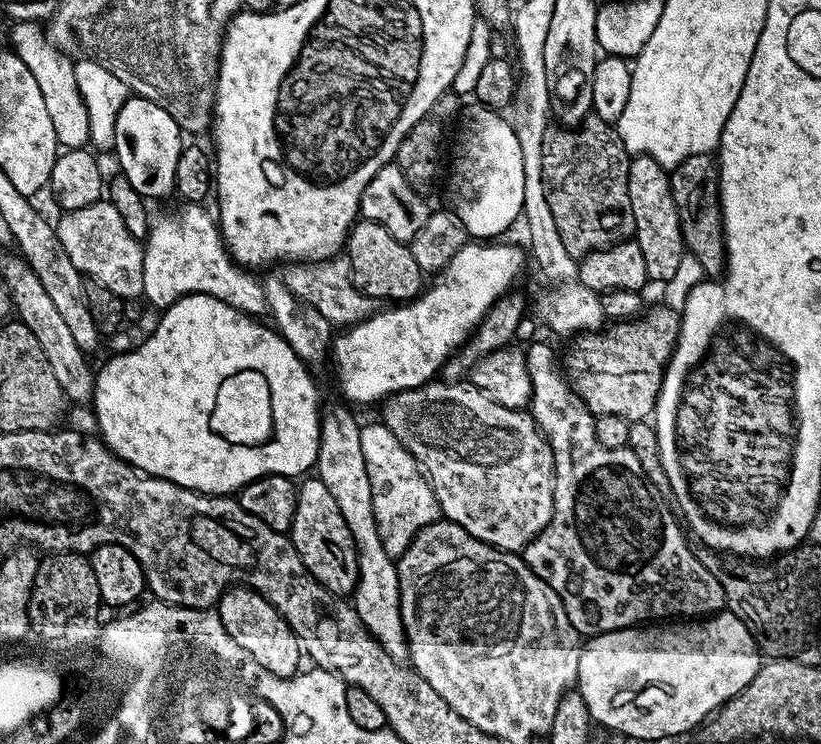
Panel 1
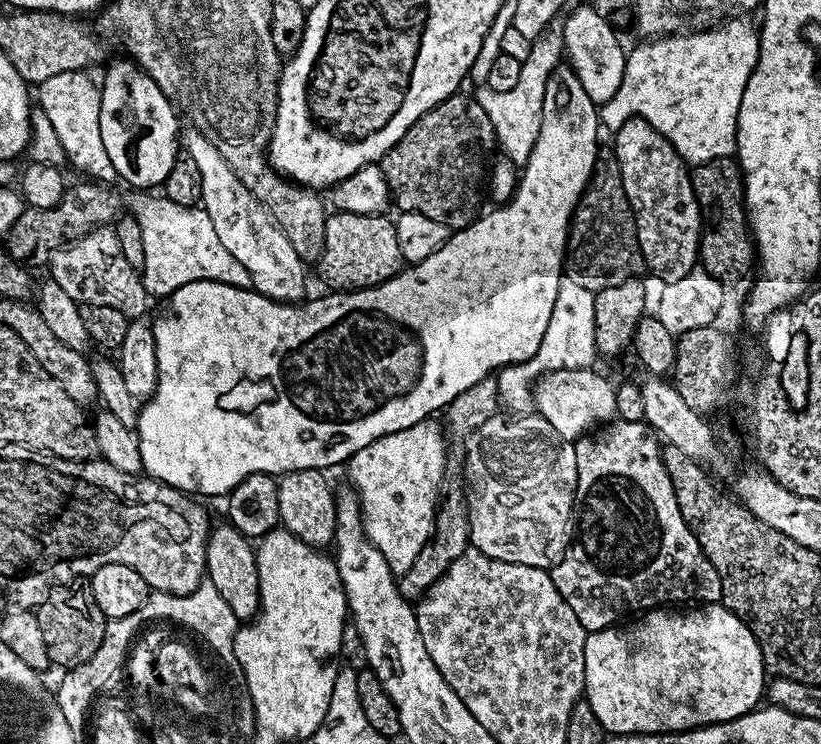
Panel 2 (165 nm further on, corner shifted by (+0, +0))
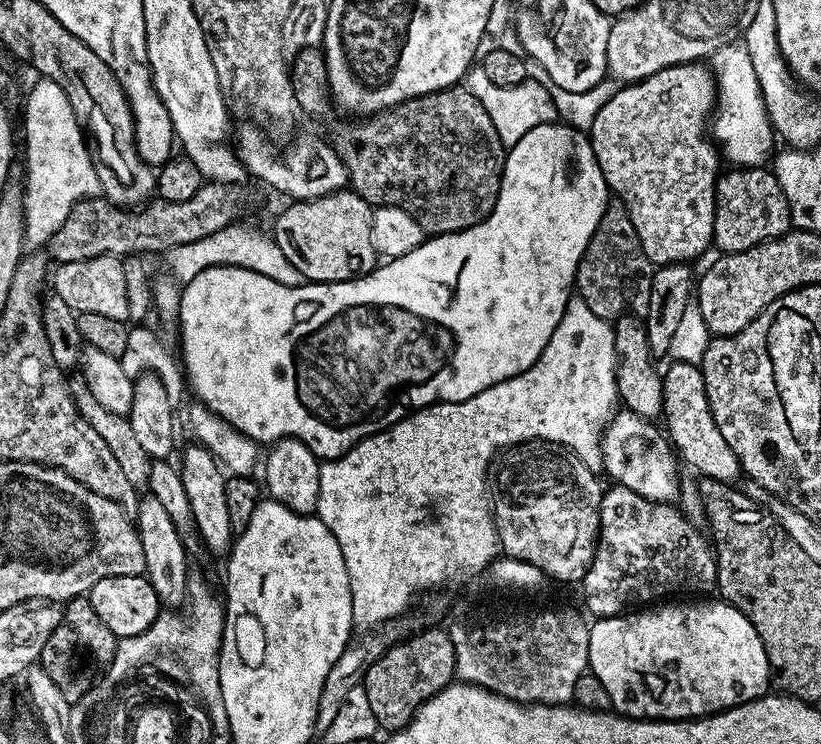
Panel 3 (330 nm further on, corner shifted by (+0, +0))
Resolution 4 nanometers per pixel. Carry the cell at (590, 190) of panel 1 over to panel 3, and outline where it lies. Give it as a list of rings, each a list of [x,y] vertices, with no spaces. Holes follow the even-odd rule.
[[[612,202],[609,203],[608,209],[606,209],[602,214],[602,222],[598,222],[598,230],[594,230],[594,234],[590,238],[590,242],[586,246],[586,250],[582,254],[582,258],[578,262],[574,292],[579,299],[586,302],[586,306],[590,306],[590,310],[594,310],[594,314],[598,314],[598,318],[602,318],[603,320],[615,322],[622,316],[638,316],[643,318],[648,315],[648,307],[650,306],[650,286],[652,285],[653,271],[653,262],[650,258],[646,258],[646,254],[642,250],[642,242],[638,238],[638,230],[634,230],[634,222],[630,222],[630,214],[624,209],[623,204],[619,202]]]

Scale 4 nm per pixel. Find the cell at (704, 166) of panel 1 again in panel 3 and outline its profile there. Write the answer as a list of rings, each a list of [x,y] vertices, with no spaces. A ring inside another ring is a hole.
[[[764,166],[758,168],[737,167],[735,170],[728,171],[716,178],[716,209],[714,210],[712,244],[720,247],[721,253],[750,250],[754,246],[765,244],[768,240],[777,240],[778,237],[793,231],[792,211],[786,202],[786,194],[782,194],[782,186],[778,182],[775,172]]]

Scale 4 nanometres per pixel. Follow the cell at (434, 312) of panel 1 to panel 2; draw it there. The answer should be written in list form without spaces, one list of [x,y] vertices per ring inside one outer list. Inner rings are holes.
[[[561,62],[546,82],[541,129],[532,153],[528,160],[523,161],[512,197],[496,206],[493,212],[485,211],[465,228],[453,231],[447,242],[438,250],[434,250],[434,254],[430,254],[430,258],[405,267],[397,276],[382,282],[377,288],[336,290],[328,294],[332,296],[320,296],[317,300],[308,298],[303,302],[271,300],[252,288],[235,288],[213,280],[190,282],[174,290],[172,295],[163,301],[164,309],[161,310],[160,317],[156,321],[152,320],[150,324],[154,342],[157,343],[157,386],[156,391],[143,401],[135,428],[135,434],[140,439],[143,471],[151,479],[160,480],[179,492],[195,494],[200,498],[224,498],[234,486],[238,486],[238,482],[242,482],[250,474],[283,474],[311,468],[329,470],[328,468],[334,467],[335,464],[343,465],[351,460],[358,450],[362,450],[362,446],[370,446],[370,442],[386,434],[406,430],[436,414],[432,412],[439,413],[446,409],[463,391],[470,390],[475,383],[493,375],[497,370],[527,360],[542,342],[546,326],[550,326],[550,314],[554,314],[554,298],[558,298],[558,286],[562,279],[568,247],[568,225],[572,223],[572,211],[576,208],[596,166],[596,139],[599,138],[600,132],[602,133],[602,125],[598,105],[592,101],[590,94],[586,94],[586,90],[582,90],[582,82],[578,82],[578,74],[574,74],[571,64]]]

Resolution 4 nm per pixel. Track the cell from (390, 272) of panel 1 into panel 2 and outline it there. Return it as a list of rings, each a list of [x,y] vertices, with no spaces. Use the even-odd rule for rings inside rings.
[[[333,211],[324,222],[324,249],[320,251],[320,276],[332,290],[377,288],[402,271],[395,223],[387,215]]]

